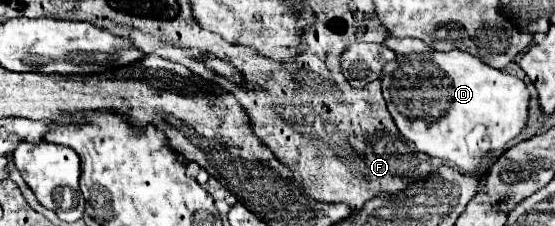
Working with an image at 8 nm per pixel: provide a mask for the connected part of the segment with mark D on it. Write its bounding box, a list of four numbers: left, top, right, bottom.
[381,49,529,171]

